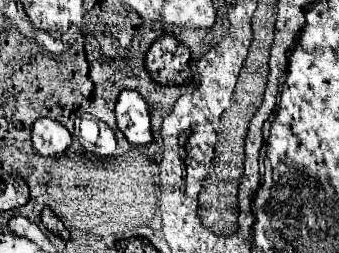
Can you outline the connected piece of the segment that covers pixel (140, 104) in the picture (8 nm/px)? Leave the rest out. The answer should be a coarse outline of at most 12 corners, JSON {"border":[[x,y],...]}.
{"border":[[134,90],[116,102],[116,124],[134,146],[152,140],[148,104]]}

